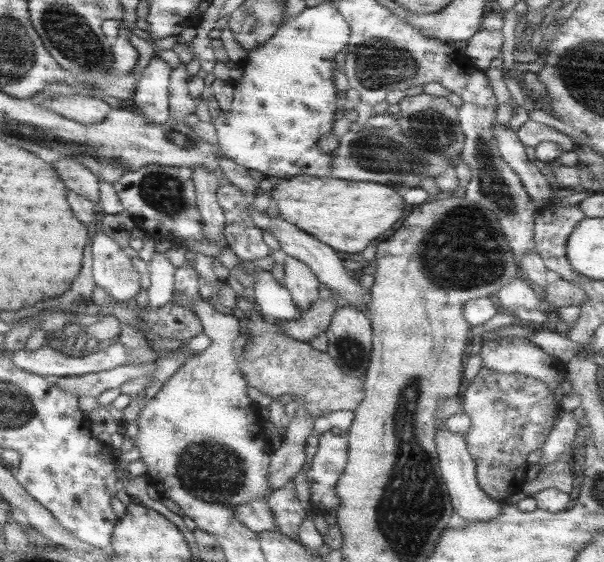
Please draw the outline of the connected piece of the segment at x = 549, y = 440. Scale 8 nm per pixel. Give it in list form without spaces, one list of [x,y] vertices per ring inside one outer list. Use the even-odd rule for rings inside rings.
[[[559,414],[553,420],[553,427],[549,430],[544,444],[540,447],[541,458],[539,464],[548,465],[567,452],[574,439],[575,429],[578,428],[577,420],[573,415]]]

